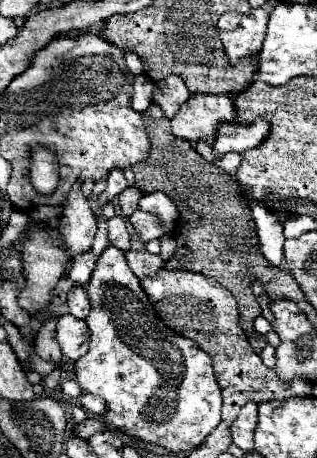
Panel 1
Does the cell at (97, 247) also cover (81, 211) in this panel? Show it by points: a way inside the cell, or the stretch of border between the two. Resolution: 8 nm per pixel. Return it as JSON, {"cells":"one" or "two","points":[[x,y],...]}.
{"cells":"two","points":[[90,251],[91,244],[93,243],[95,232],[97,229],[96,212]]}

